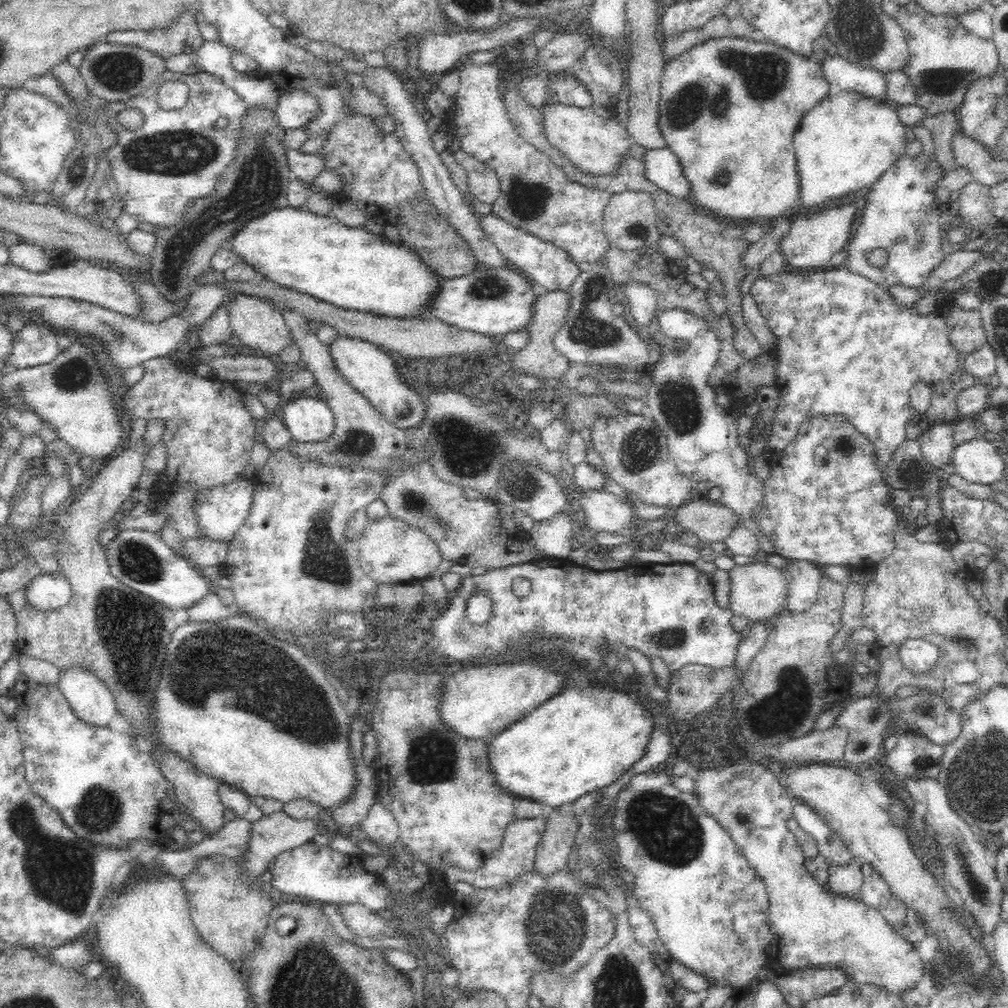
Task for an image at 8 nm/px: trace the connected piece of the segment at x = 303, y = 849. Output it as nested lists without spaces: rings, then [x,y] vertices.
[[[314,842],[296,846],[296,848],[278,854],[270,864],[272,887],[280,893],[304,896],[315,904],[333,905],[358,903],[379,914],[390,898],[390,889],[379,874],[364,869],[363,858],[366,854],[346,854],[332,846],[317,846]]]

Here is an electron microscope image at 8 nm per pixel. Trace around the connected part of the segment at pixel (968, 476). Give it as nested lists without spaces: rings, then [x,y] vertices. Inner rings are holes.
[[[982,436],[963,442],[953,450],[955,474],[971,483],[991,485],[1004,480],[1004,452]]]

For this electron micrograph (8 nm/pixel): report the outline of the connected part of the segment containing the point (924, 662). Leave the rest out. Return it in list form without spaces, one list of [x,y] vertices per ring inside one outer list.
[[[908,639],[899,648],[899,657],[906,669],[925,674],[936,664],[939,648],[924,639]]]

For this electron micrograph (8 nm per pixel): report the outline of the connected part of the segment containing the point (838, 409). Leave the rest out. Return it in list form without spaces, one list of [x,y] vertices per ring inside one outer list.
[[[844,264],[838,267],[806,268],[806,270],[798,270],[797,268],[787,266],[783,270],[780,270],[780,272],[768,274],[768,276],[757,276],[751,286],[750,293],[754,299],[756,299],[756,306],[767,324],[767,328],[778,337],[778,350],[772,354],[775,354],[776,361],[778,361],[774,388],[779,394],[779,404],[774,414],[774,420],[772,420],[772,430],[768,434],[768,452],[774,452],[774,450],[780,452],[780,450],[784,450],[784,446],[796,436],[798,426],[800,426],[808,416],[842,414],[848,417],[848,420],[856,427],[858,432],[867,436],[868,440],[871,440],[872,444],[876,446],[876,454],[878,455],[880,469],[885,470],[887,463],[893,456],[893,452],[898,448],[901,442],[906,440],[905,430],[906,424],[908,424],[908,418],[910,418],[911,409],[909,393],[917,380],[922,380],[922,382],[928,383],[928,386],[934,388],[938,382],[946,382],[948,378],[952,378],[958,370],[964,370],[966,373],[974,375],[978,381],[987,381],[991,376],[996,374],[996,353],[994,353],[992,346],[988,345],[988,342],[980,346],[975,352],[972,352],[970,356],[962,358],[962,356],[958,354],[958,351],[954,350],[954,347],[952,347],[946,319],[939,314],[939,309],[935,309],[927,315],[921,315],[913,308],[909,309],[902,304],[898,304],[890,294],[888,288],[874,282],[867,276],[862,276],[857,272],[848,270]]]

